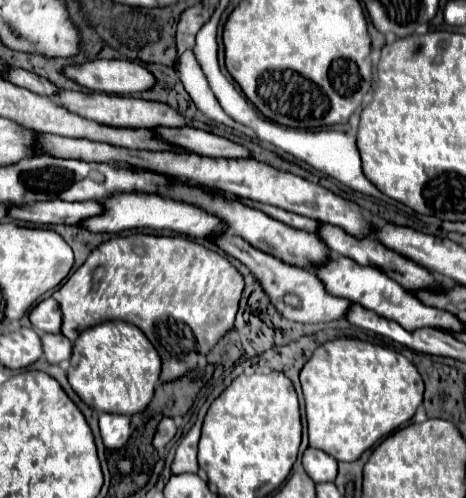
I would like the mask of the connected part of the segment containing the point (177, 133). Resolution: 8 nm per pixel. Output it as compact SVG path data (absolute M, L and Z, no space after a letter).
M156 128L156 132L186 150L192 150L194 154L210 156L210 158L252 158L250 150L238 142L232 142L228 138L216 136L212 132L200 130L200 128Z

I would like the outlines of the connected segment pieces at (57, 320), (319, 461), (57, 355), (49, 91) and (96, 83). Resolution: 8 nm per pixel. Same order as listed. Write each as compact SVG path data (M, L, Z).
M44 298L42 302L38 302L30 312L30 322L42 332L60 332L62 312L58 302L54 298Z
M308 448L302 456L302 466L306 470L306 474L316 482L328 482L328 480L334 480L336 478L336 472L338 472L338 464L332 456L328 456L326 452L322 450L316 450L316 448Z
M44 334L42 346L44 346L44 358L50 364L60 364L62 360L70 360L72 356L72 342L64 334Z
M12 68L12 76L2 76L4 80L8 82L14 82L16 86L22 86L22 88L28 88L36 94L44 94L44 96L50 96L50 98L56 98L60 94L60 88L54 86L50 80L34 74L34 72L26 72L26 70L20 70L20 68Z
M94 60L84 66L68 66L64 74L80 86L106 94L146 92L156 84L156 78L148 68L130 60Z

